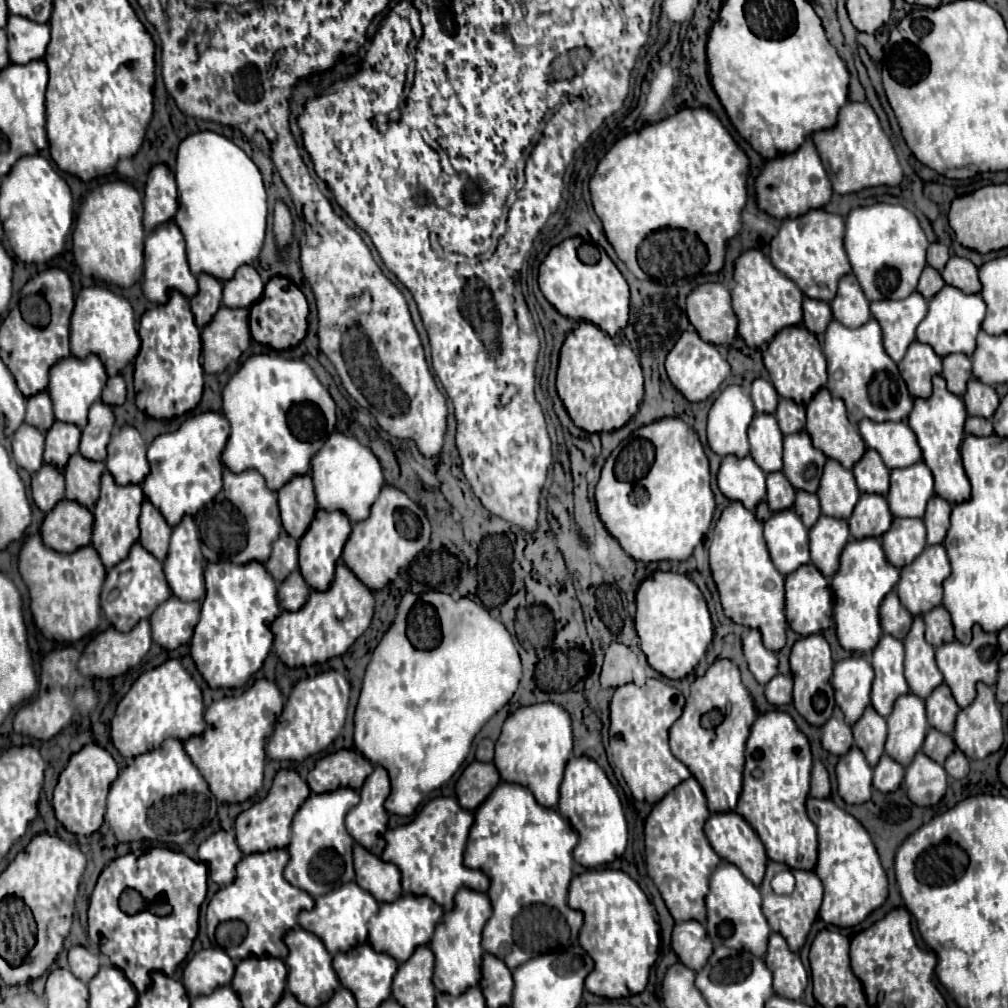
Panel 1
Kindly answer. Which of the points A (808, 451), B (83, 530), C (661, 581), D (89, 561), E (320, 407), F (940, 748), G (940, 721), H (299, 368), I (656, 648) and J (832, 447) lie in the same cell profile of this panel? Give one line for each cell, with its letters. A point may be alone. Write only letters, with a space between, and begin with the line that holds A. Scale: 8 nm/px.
A
B
C I
D
E H
F
G
J

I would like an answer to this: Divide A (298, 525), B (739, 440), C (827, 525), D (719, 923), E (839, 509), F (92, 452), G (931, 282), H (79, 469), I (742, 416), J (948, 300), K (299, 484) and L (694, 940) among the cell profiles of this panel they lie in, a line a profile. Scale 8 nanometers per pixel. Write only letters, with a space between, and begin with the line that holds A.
A K
B I
C
D
E
F
G
H
J
L

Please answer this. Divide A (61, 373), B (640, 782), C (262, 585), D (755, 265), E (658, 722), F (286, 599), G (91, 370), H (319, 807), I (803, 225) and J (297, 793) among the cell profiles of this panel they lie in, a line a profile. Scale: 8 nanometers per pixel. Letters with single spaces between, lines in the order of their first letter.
A G
B E
C
D
F
H
I
J

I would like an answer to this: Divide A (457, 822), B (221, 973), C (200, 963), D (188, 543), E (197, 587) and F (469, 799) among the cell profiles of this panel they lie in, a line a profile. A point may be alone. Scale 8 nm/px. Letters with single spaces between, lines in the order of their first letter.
A
B C
D E
F

